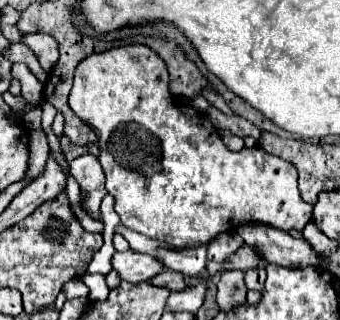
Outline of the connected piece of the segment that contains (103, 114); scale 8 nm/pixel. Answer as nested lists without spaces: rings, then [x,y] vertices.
[[[145,45],[115,47],[93,53],[81,61],[75,69],[69,105],[99,137],[99,163],[107,179],[105,189],[115,197],[115,211],[119,213],[121,223],[131,231],[163,241],[173,249],[183,249],[207,245],[219,233],[237,229],[249,221],[283,231],[303,231],[313,217],[313,205],[307,205],[299,195],[297,169],[261,147],[243,147],[237,153],[229,151],[213,125],[211,129],[205,129],[199,111],[179,103],[169,93],[167,69],[161,57]]]

